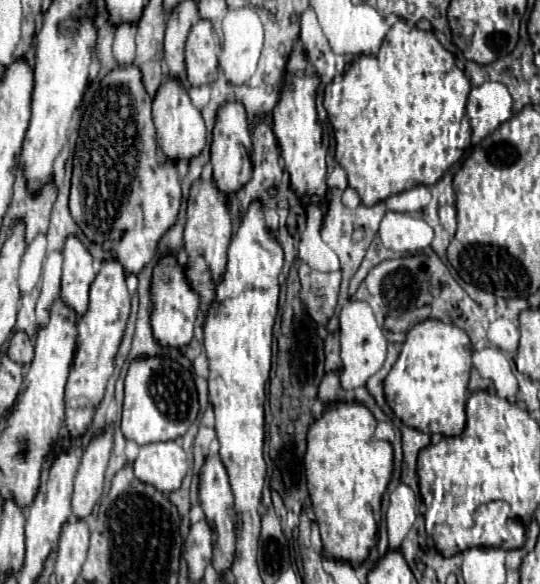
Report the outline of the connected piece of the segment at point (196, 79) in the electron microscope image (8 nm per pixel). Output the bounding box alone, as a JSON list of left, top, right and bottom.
[185,20,217,86]

